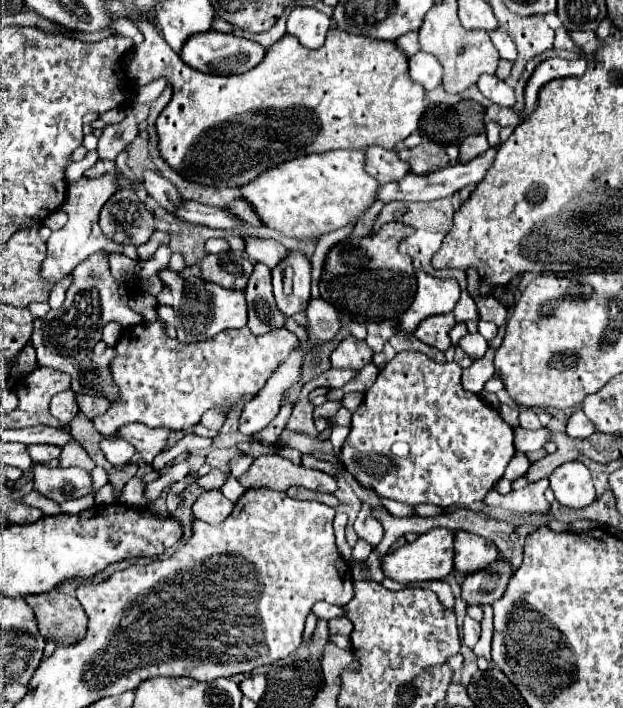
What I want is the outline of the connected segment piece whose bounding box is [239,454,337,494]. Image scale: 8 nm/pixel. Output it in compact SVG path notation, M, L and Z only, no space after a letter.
M277 454L255 458L251 468L239 478L239 484L246 490L268 487L285 492L291 486L305 486L309 490L319 490L319 492L329 492L329 494L337 490L337 480L333 476L321 470L295 466L287 458Z

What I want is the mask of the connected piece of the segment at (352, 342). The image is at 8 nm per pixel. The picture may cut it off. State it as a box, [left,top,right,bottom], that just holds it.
[331,336,373,372]

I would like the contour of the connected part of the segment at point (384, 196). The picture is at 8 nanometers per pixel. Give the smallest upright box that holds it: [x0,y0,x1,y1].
[377,150,497,202]

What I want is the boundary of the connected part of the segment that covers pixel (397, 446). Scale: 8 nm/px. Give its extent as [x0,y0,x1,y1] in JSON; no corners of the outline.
[341,352,515,508]

